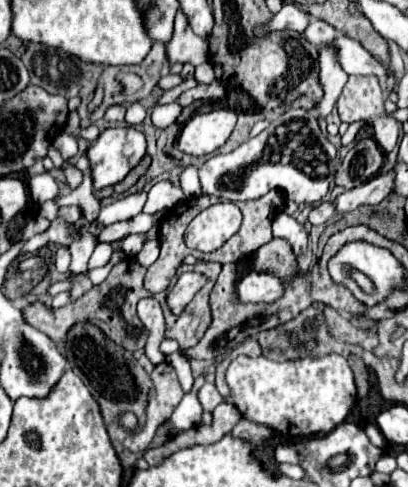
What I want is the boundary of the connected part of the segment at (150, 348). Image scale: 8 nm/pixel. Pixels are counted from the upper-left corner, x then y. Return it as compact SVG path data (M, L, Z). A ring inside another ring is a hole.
M143 298L137 304L137 312L141 322L145 324L145 328L149 330L149 338L147 338L147 346L145 346L145 356L157 366L165 362L165 356L159 350L159 344L163 342L163 332L165 332L165 320L163 320L163 312L161 312L161 304L155 298Z

